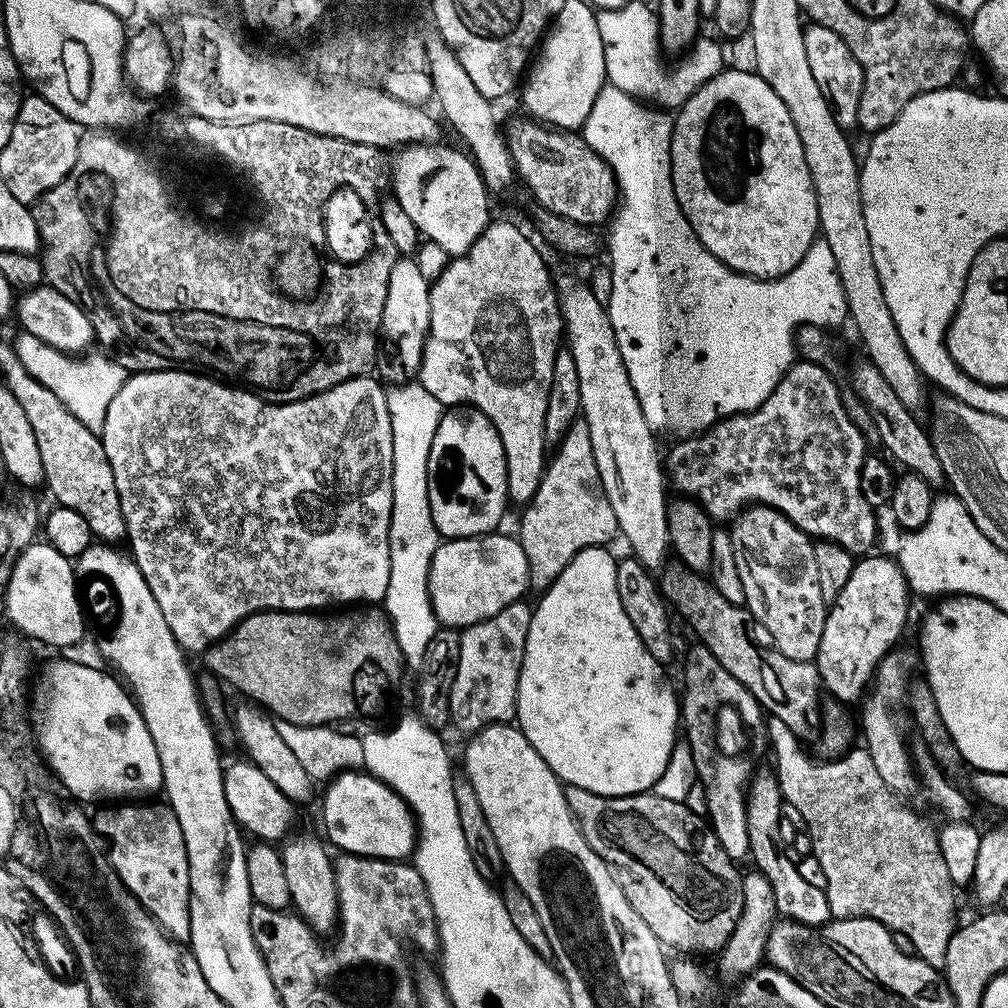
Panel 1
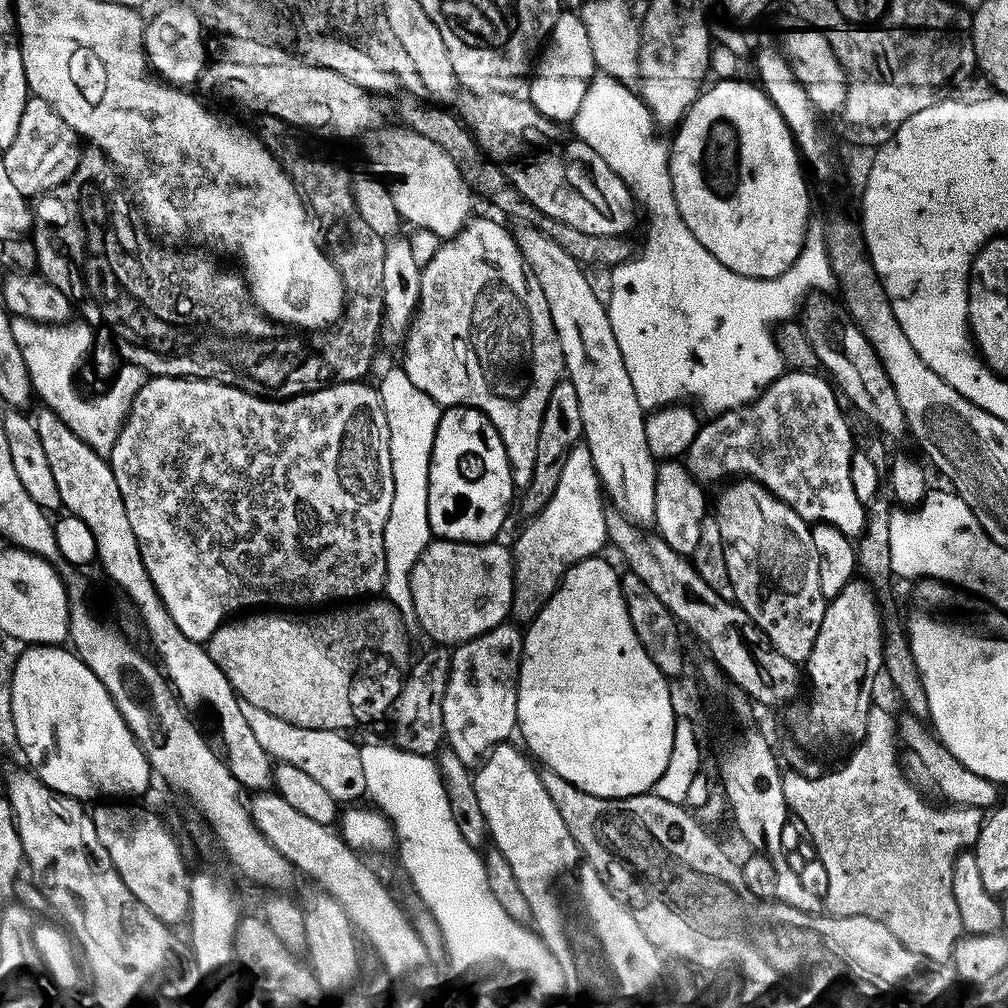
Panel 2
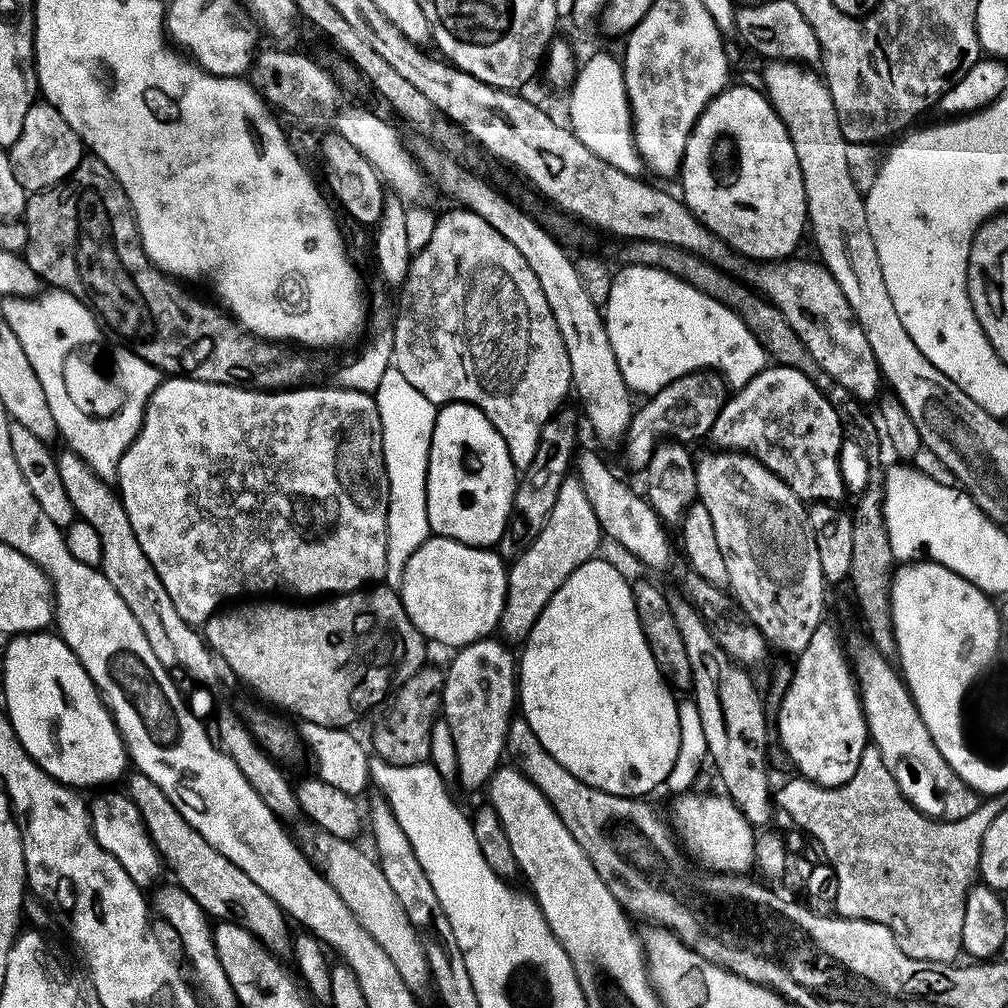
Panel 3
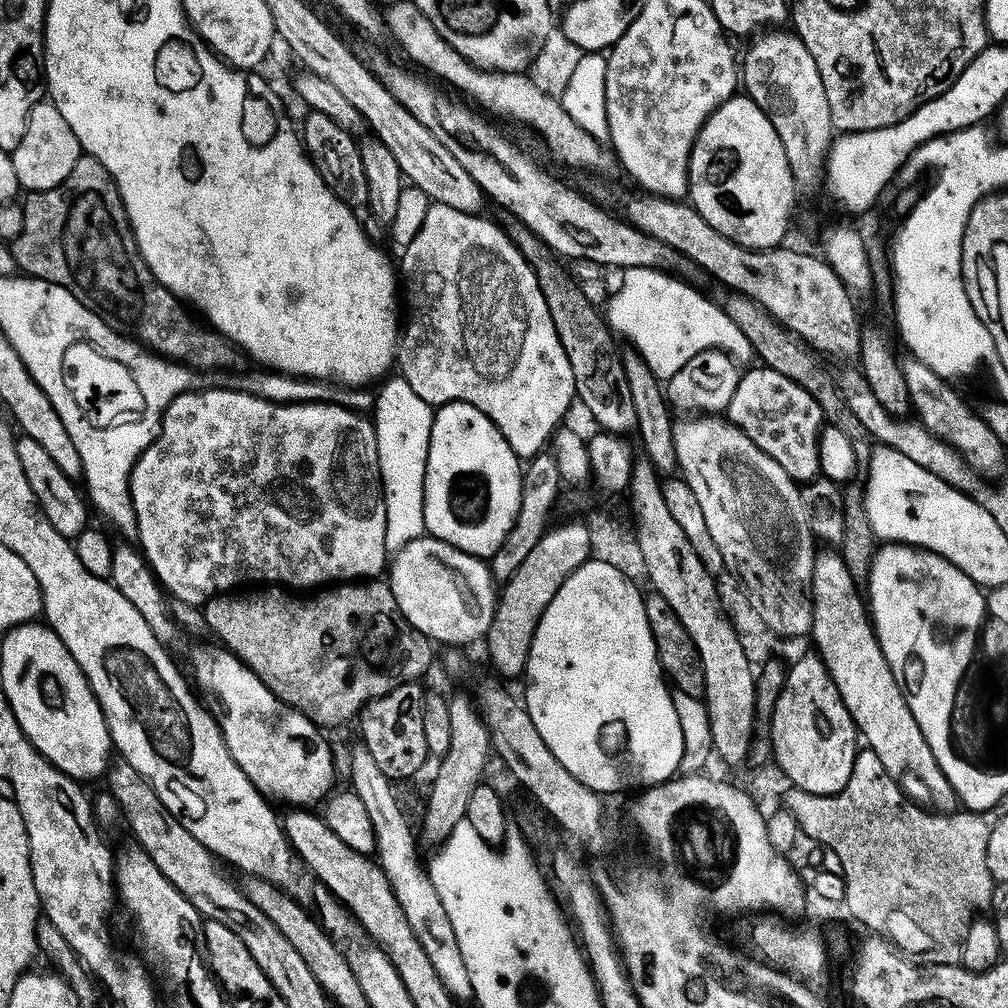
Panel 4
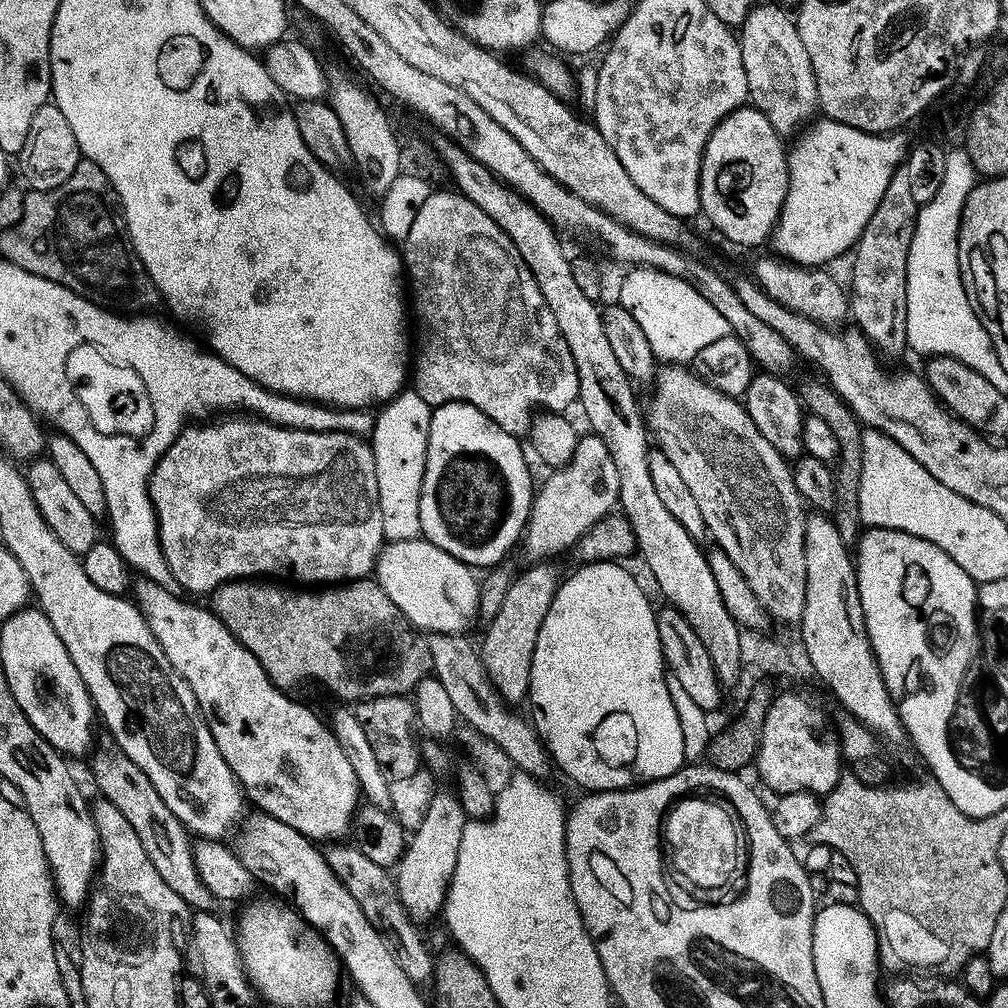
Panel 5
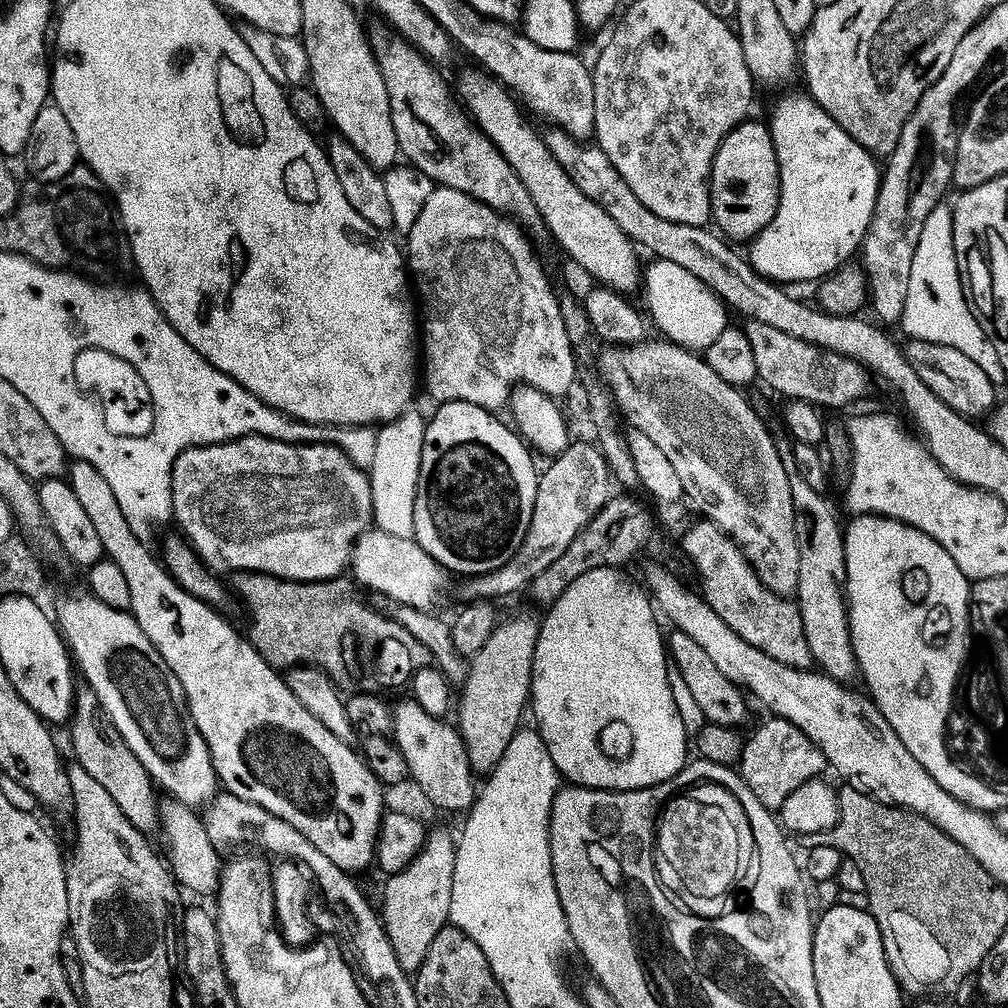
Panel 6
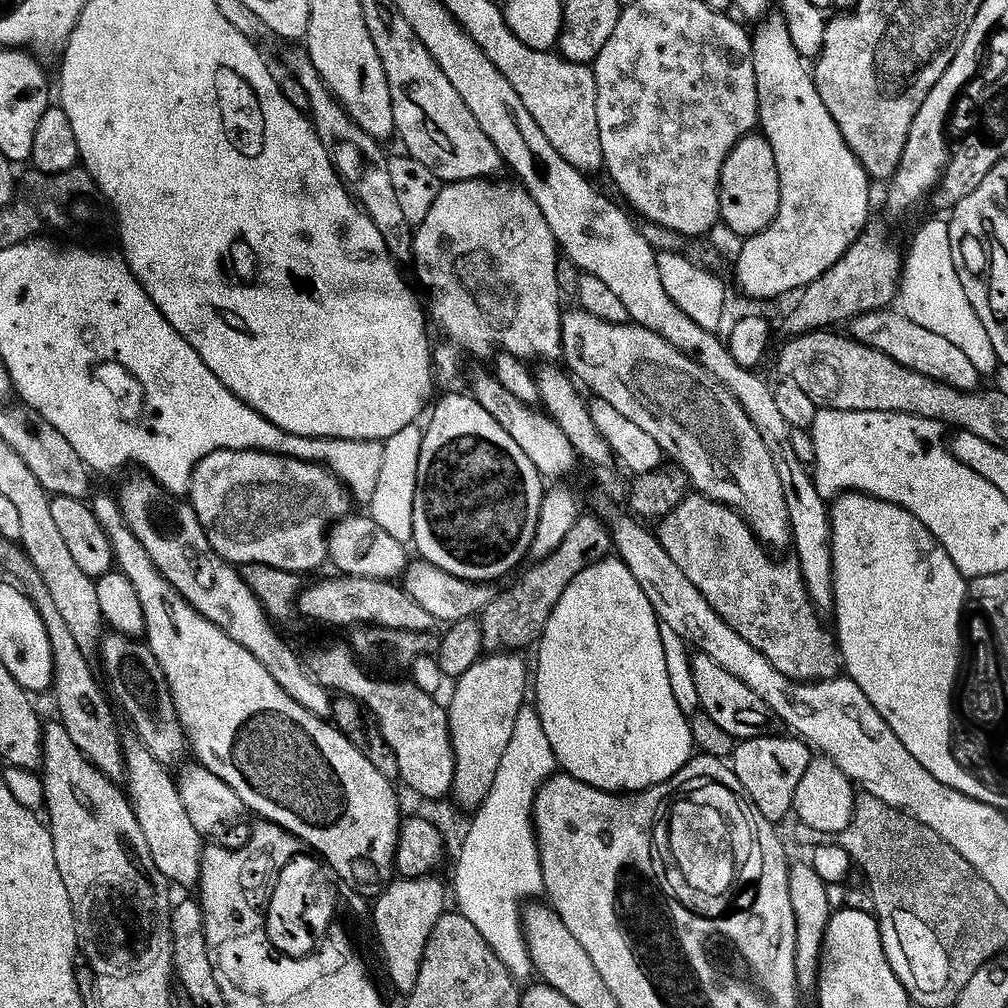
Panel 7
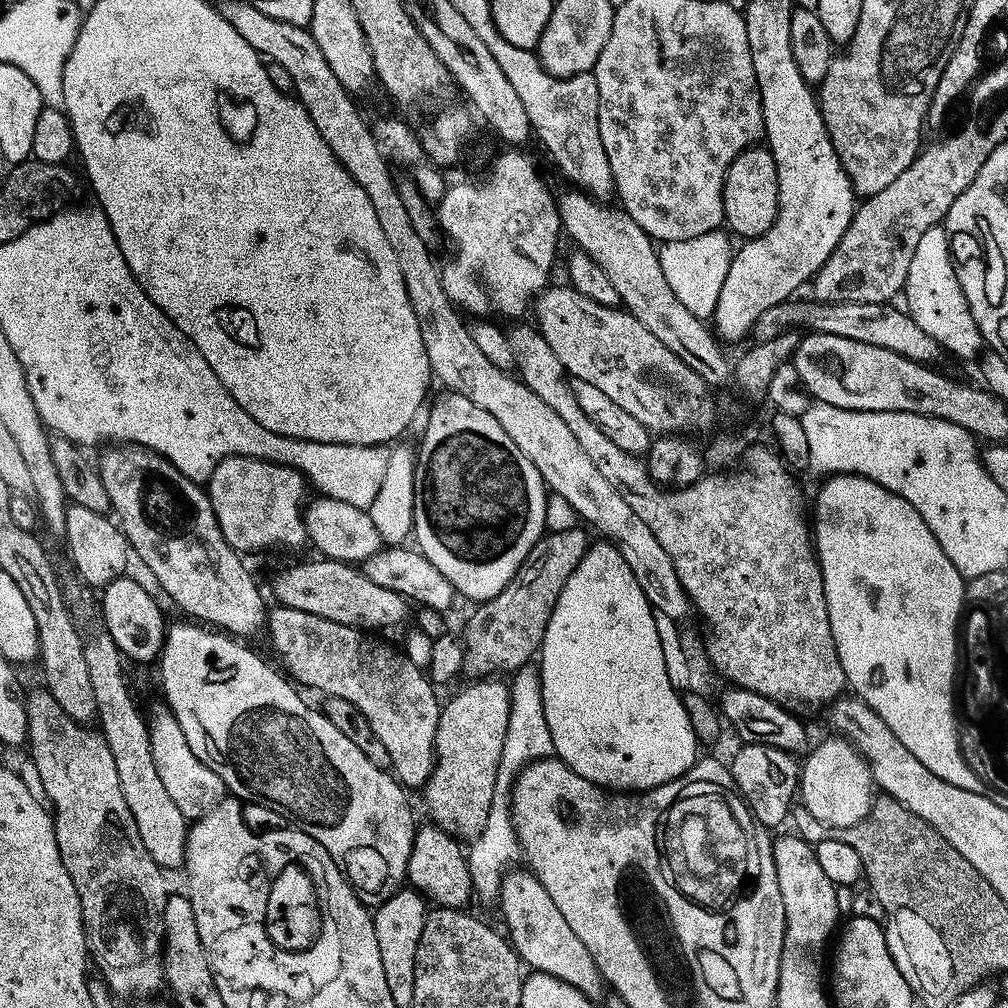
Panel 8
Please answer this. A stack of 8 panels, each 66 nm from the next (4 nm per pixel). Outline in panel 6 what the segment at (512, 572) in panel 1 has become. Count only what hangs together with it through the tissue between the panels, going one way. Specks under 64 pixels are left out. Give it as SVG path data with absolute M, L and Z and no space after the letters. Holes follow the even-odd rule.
M377 527L368 529L356 540L349 569L362 585L392 598L395 603L426 609L434 606L446 577L442 565L430 558L414 538L395 537Z

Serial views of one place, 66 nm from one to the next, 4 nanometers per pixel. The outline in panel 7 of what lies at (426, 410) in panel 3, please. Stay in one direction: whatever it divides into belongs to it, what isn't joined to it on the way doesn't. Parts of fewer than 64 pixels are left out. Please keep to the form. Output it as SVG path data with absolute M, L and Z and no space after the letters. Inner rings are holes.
M413 422L402 426L402 430L390 434L382 441L382 470L378 470L378 482L374 486L374 494L370 501L370 515L374 522L378 522L383 530L403 545L407 545L412 538L414 490L418 474L418 454L423 437L421 425Z

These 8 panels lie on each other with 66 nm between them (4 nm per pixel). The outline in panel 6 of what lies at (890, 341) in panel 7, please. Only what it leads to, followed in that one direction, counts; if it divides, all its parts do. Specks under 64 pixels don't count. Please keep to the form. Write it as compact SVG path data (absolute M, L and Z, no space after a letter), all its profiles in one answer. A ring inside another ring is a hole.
M909 339L907 343L908 345L904 344L902 348L906 362L914 366L914 374L918 374L918 378L922 378L922 382L926 382L930 391L939 400L946 402L950 410L954 410L960 416L980 418L976 416L983 417L996 407L997 385L992 384L990 378L986 378L986 373L967 354L962 354L962 350L954 350L954 346L942 346L938 342L925 340Z

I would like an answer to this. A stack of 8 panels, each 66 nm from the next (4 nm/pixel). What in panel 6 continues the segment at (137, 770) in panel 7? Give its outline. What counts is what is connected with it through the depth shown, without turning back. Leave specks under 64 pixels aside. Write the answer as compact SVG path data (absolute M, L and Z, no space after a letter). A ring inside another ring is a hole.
M164 798L158 804L158 828L164 831L164 848L166 863L179 887L200 896L211 897L220 887L220 874L222 871L221 853L210 846L210 836L206 834L204 823L188 805L178 800Z

